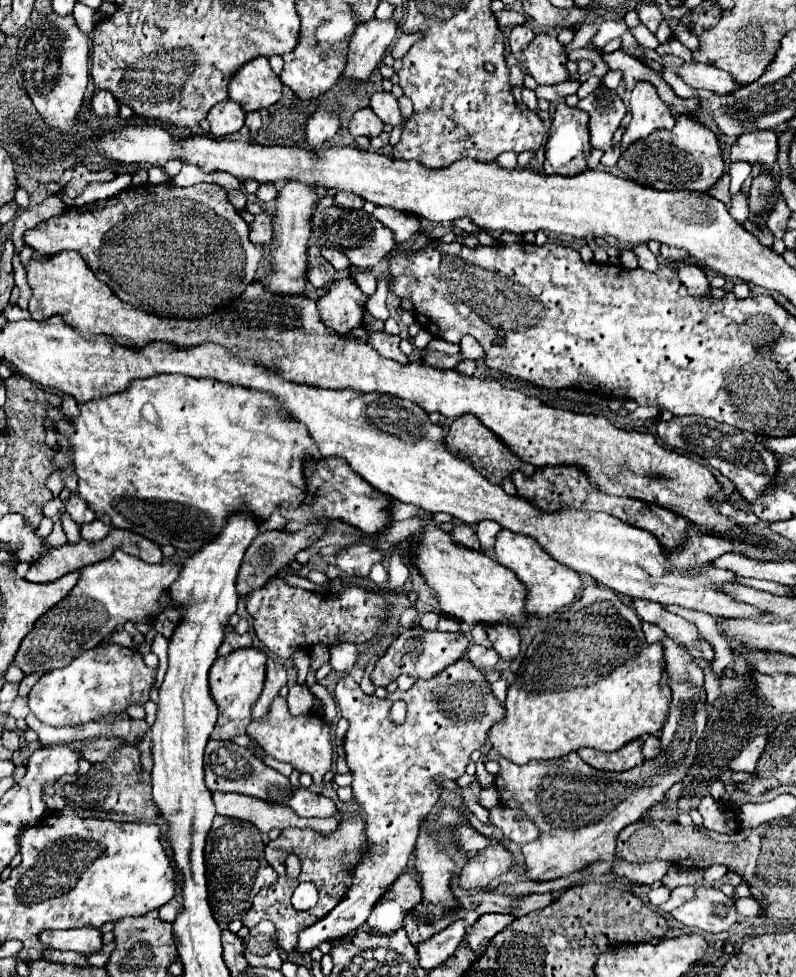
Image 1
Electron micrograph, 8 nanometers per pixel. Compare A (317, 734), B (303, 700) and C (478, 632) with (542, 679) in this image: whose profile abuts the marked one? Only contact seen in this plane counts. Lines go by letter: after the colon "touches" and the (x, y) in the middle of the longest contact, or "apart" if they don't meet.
A: apart
B: apart
C: apart

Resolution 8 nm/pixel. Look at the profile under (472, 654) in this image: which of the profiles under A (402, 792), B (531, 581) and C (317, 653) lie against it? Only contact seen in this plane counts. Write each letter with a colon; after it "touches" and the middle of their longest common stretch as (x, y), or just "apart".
A: touches (472, 664)
B: apart
C: apart

